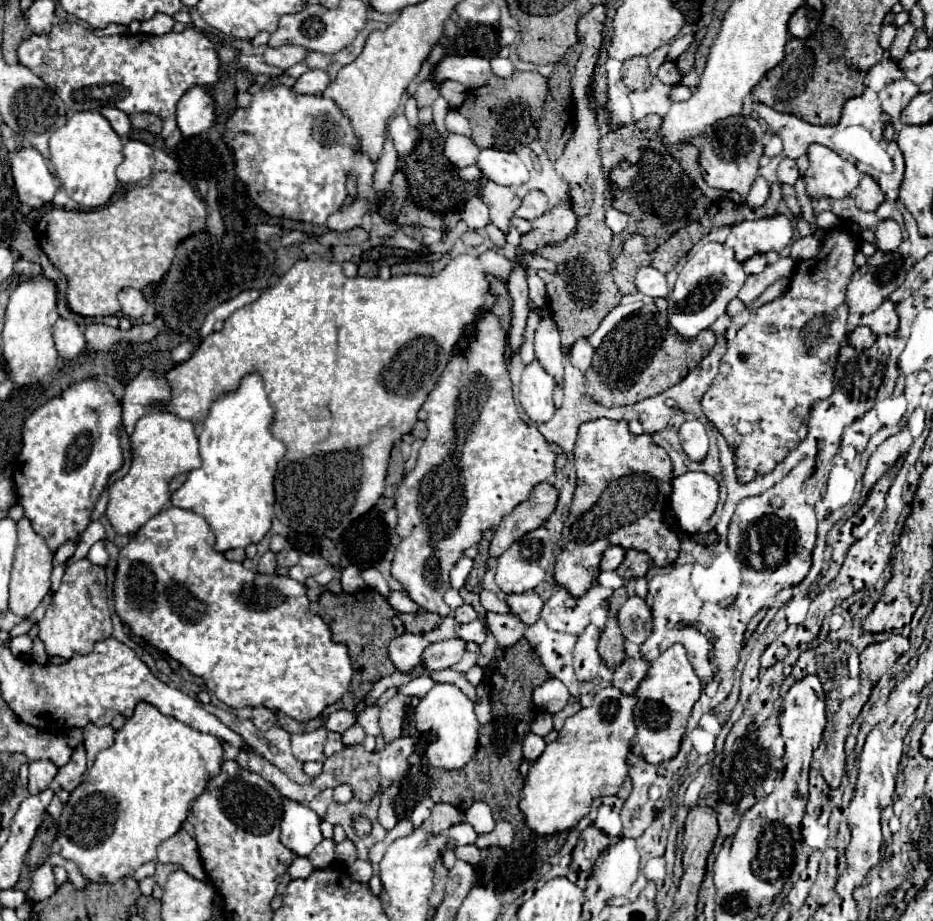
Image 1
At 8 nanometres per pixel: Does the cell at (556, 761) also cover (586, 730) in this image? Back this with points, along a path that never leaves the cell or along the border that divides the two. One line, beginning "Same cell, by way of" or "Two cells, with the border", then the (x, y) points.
Same cell, by way of (573, 751)

